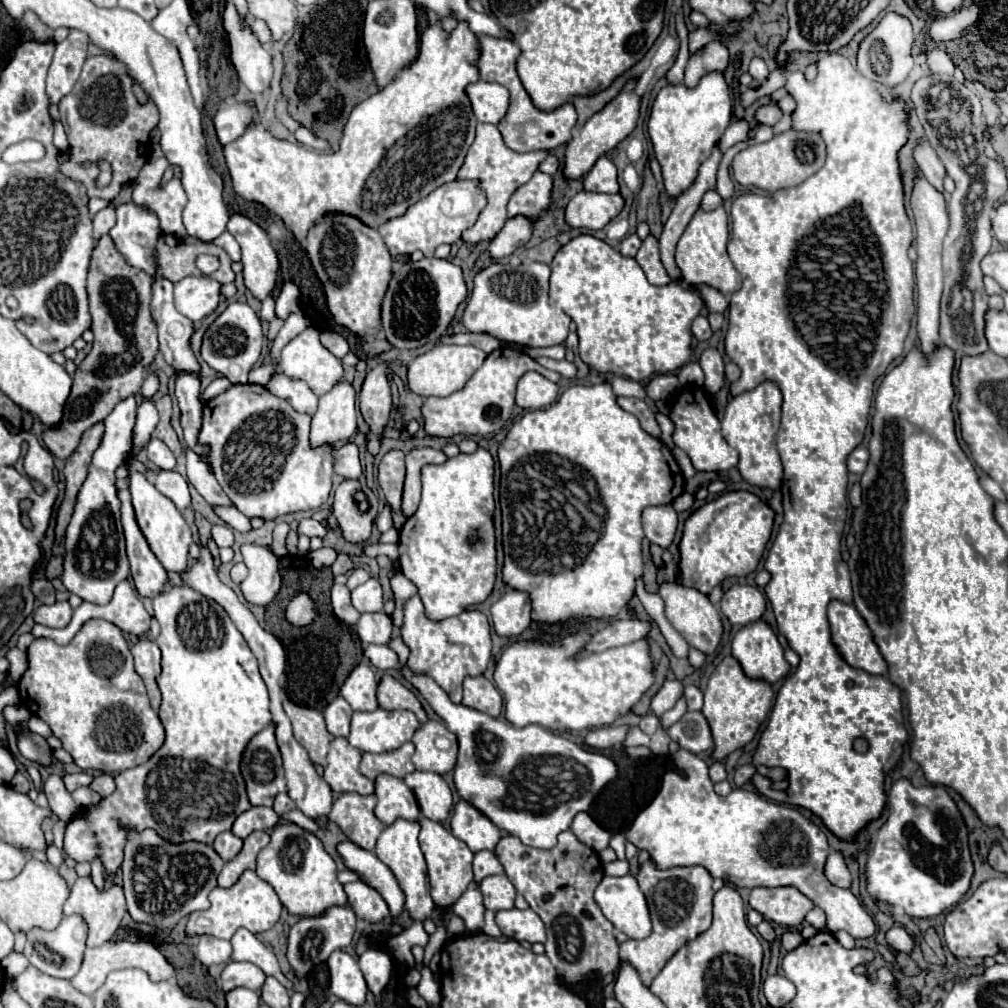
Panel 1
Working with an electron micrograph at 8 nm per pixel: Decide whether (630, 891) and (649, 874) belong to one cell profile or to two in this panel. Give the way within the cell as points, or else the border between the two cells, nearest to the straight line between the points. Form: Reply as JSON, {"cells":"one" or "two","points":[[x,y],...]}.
{"cells":"two","points":[[629,939],[641,940],[647,938],[652,931],[648,903],[636,880],[635,874]]}

